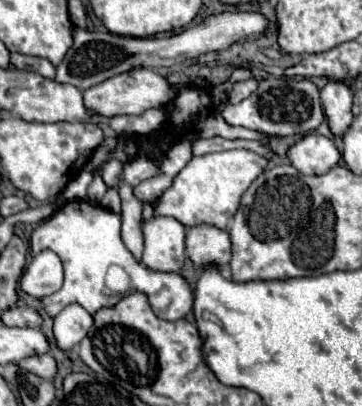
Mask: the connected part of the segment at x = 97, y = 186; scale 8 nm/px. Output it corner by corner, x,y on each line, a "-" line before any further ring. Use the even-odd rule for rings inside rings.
97,173
97,175
95,175
95,179
93,179
93,183
89,185
87,199
89,199
91,203
95,203
95,205
97,205
97,203
103,199
105,191
107,191
107,187
105,187
105,183
103,183
103,179
101,179
101,173

